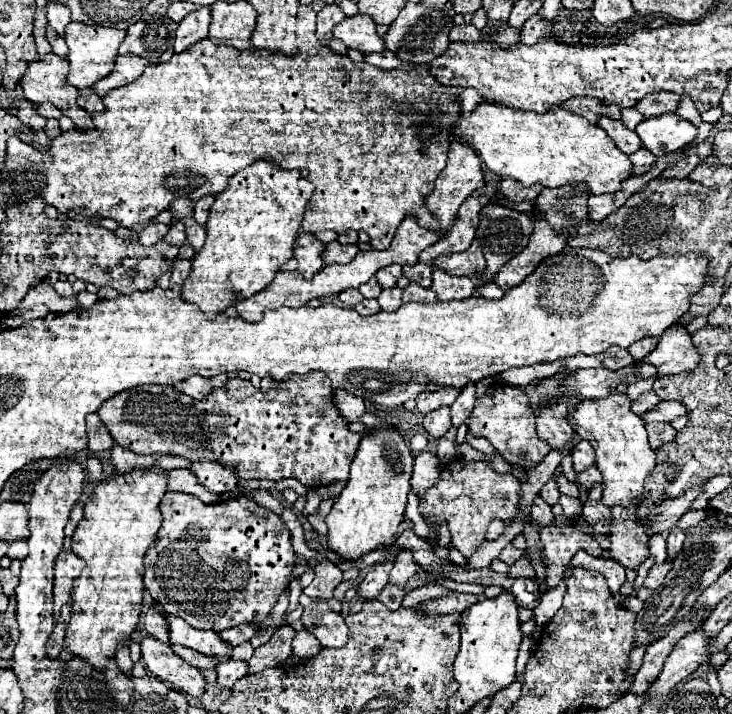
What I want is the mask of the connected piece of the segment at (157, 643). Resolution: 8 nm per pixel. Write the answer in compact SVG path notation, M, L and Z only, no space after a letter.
M147 636L141 642L141 658L153 676L157 676L163 682L171 682L175 690L195 698L199 698L205 692L207 682L201 676L201 672L185 660L181 660L179 656L175 656L169 644L163 644L161 640Z

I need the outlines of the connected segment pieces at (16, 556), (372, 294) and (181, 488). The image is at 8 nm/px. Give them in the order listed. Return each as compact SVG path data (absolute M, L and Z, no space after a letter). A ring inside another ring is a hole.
M19 540L19 542L9 544L7 556L9 556L11 560L25 560L27 554L29 554L29 550L27 550L27 542L25 542L25 540Z
M373 276L373 280L361 284L361 286L359 286L359 292L363 294L363 298L377 298L377 296L381 294L381 288L377 288L377 280L375 280L375 276Z
M169 470L167 472L169 482L167 488L173 492L185 492L185 494L193 494L197 498L201 498L205 504L215 504L221 500L221 496L205 490L205 486L197 480L197 476L189 470Z

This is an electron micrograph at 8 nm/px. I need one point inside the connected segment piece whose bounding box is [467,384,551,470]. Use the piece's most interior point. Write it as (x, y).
(502, 416)

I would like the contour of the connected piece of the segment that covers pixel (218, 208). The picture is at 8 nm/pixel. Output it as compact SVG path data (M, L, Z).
M265 160L239 170L229 180L229 188L215 196L205 224L207 240L191 262L193 270L181 286L181 300L199 304L201 312L213 320L237 298L249 298L269 286L293 256L293 244L311 194L311 184L297 170L275 168Z

